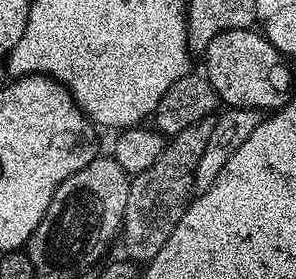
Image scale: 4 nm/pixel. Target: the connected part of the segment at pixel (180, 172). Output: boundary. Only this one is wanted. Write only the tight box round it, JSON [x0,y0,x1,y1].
[121,116,215,263]

